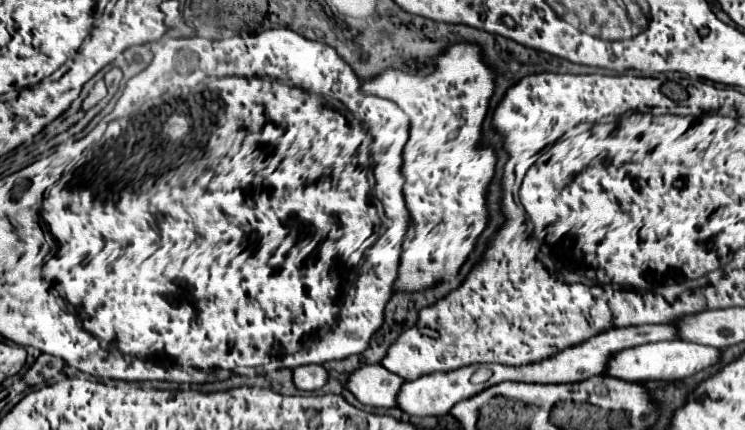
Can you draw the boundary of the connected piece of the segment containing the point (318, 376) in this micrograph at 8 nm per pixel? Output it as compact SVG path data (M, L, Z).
M305 365L293 371L293 383L301 391L321 389L327 383L327 379L329 379L329 373L321 365Z

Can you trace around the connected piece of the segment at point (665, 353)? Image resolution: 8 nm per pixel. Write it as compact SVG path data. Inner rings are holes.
M673 341L673 343L649 343L645 347L633 347L625 349L619 355L613 355L607 367L607 375L615 375L625 381L675 381L685 379L701 369L707 369L715 363L719 363L723 351L709 345L697 345L689 341Z

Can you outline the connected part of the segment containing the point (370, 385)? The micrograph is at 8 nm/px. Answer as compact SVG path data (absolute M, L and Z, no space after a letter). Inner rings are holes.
M363 365L349 377L349 391L369 407L397 407L397 393L405 379L383 365Z

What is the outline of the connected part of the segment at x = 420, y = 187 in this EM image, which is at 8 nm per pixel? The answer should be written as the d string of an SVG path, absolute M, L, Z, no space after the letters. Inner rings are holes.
M471 43L451 45L441 57L437 57L437 71L429 77L411 77L403 71L387 69L379 77L365 81L363 91L369 95L381 95L391 99L411 117L409 141L403 153L403 175L405 175L405 201L413 219L413 231L407 235L407 245L401 255L399 277L395 291L419 291L431 287L441 279L449 279L459 271L463 261L469 257L475 239L483 233L487 221L487 185L495 169L495 153L485 147L479 149L479 129L487 113L489 99L493 95L493 71L481 61L481 49Z

